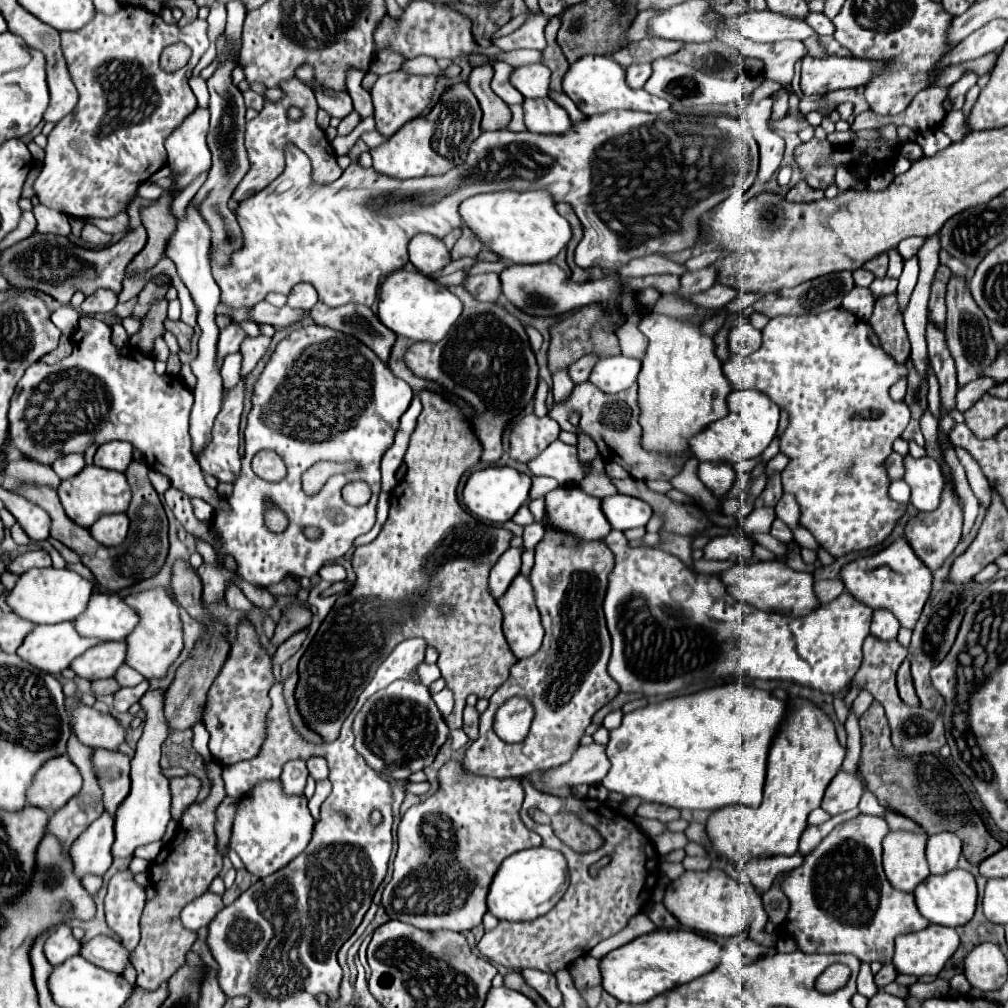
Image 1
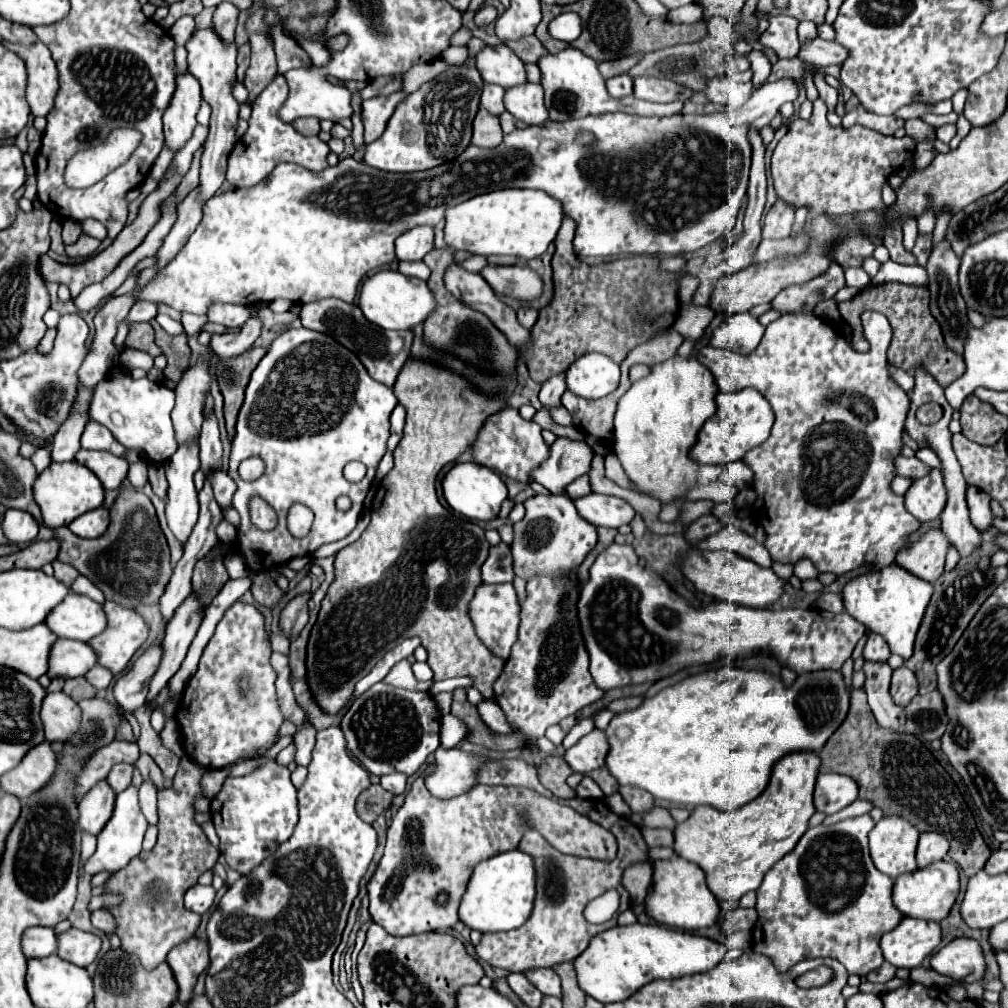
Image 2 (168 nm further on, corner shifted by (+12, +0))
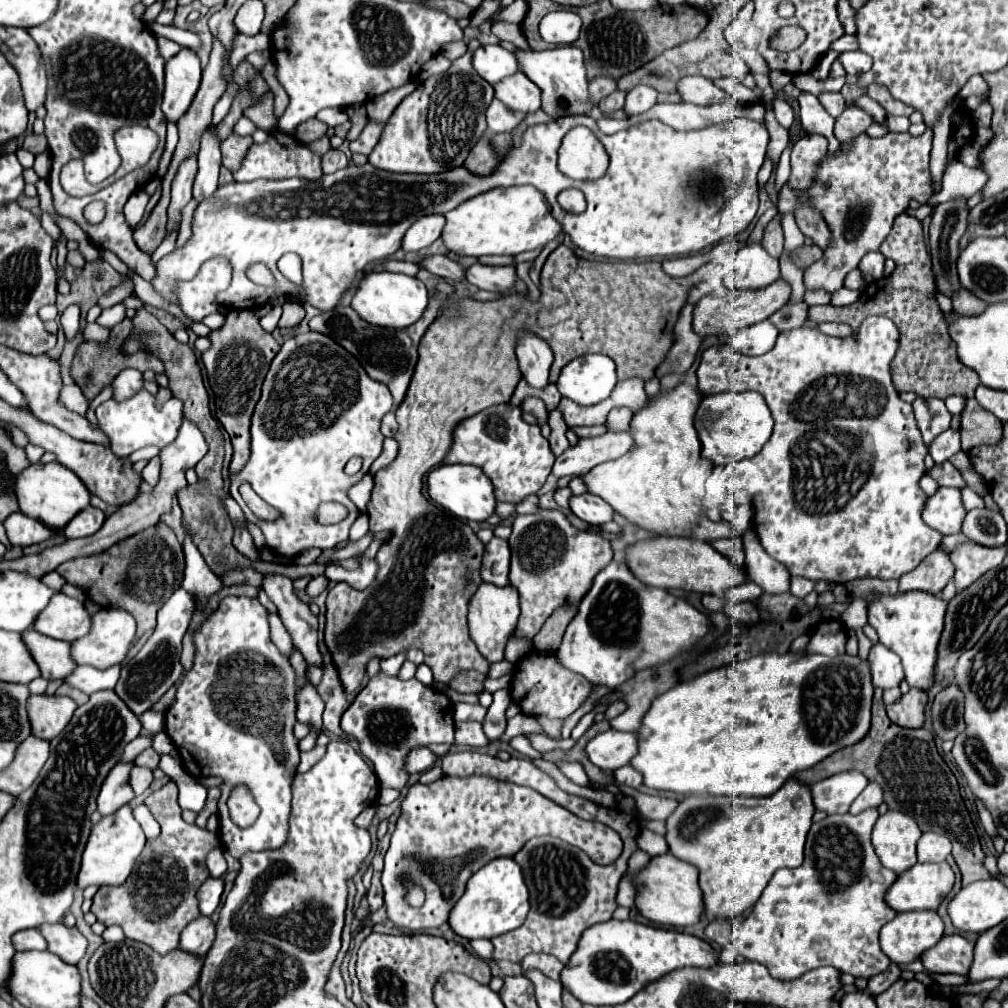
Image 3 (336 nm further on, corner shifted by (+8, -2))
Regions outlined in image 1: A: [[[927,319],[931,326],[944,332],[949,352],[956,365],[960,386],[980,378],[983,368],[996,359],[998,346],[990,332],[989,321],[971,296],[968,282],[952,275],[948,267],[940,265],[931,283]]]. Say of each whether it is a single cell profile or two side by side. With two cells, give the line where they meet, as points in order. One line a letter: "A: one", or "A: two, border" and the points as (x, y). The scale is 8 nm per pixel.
A: two, border (952, 275), (947, 280), (945, 291), (944, 331)

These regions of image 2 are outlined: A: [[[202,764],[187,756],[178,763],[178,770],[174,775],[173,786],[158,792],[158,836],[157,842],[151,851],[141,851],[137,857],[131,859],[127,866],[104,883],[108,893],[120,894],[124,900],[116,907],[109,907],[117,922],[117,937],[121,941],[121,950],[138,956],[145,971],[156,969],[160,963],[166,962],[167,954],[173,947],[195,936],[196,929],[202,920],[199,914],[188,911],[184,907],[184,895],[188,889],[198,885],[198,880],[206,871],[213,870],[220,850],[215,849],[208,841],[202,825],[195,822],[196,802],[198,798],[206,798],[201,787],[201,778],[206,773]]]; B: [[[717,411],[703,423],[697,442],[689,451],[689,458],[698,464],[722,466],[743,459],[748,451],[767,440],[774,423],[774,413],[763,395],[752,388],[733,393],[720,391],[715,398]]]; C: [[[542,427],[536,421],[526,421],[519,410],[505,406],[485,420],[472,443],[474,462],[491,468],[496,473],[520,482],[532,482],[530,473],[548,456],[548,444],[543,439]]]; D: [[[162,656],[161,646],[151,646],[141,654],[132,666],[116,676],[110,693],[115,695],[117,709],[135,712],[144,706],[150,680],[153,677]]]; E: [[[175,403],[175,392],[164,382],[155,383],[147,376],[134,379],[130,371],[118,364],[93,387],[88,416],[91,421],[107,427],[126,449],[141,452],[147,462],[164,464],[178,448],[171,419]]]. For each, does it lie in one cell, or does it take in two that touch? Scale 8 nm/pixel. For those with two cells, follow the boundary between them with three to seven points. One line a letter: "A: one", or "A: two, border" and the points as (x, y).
A: one
B: one
C: one
D: one
E: one

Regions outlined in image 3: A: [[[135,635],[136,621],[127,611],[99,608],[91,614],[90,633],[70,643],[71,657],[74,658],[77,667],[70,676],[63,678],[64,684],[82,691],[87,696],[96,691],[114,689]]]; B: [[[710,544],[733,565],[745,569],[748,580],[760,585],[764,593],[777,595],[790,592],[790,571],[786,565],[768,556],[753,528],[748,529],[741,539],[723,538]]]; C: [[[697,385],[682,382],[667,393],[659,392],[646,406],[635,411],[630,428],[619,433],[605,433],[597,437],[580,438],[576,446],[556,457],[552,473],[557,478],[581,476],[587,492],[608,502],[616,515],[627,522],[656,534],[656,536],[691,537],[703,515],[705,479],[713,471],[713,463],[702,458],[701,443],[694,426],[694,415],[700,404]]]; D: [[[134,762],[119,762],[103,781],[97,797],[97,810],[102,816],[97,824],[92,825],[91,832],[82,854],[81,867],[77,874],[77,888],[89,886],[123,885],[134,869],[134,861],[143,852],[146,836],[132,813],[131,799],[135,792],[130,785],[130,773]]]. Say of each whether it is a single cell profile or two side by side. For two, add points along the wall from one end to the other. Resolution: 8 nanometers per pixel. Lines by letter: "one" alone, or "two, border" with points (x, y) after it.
A: two, border (121, 664), (113, 664), (107, 668), (97, 668), (91, 665), (77, 666)
B: two, border (741, 539), (743, 554), (745, 568)
C: two, border (630, 428), (633, 444), (619, 456), (593, 466), (583, 475)
D: two, border (129, 804), (123, 804), (112, 813), (102, 816)

